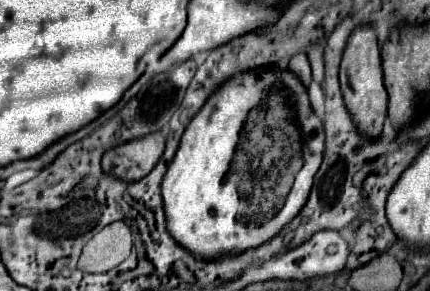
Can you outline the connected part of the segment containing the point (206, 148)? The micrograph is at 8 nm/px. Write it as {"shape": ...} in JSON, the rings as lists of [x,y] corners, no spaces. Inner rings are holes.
{"shape":[[[274,69],[274,71],[250,71],[250,75],[238,75],[238,79],[230,79],[230,83],[224,83],[208,101],[206,107],[190,121],[182,135],[182,143],[176,151],[176,157],[168,165],[166,179],[162,181],[162,197],[164,197],[164,211],[166,211],[166,223],[168,233],[174,237],[178,245],[182,245],[188,253],[192,251],[194,257],[212,261],[224,255],[238,255],[248,249],[256,249],[270,239],[274,239],[284,225],[288,225],[304,207],[308,201],[314,175],[322,163],[322,151],[324,151],[324,131],[322,121],[316,117],[316,113],[310,107],[306,89],[298,83],[298,77],[290,71]],[[280,79],[280,87],[284,91],[284,97],[296,105],[298,109],[298,121],[304,141],[304,167],[298,171],[296,181],[292,185],[292,191],[286,199],[286,205],[282,211],[270,219],[264,225],[246,225],[236,221],[236,191],[224,191],[224,177],[228,173],[234,149],[240,139],[240,129],[248,117],[248,113],[260,103],[262,97],[266,97],[272,91],[272,85]]]}

